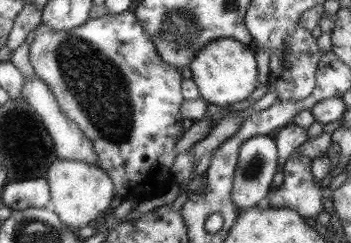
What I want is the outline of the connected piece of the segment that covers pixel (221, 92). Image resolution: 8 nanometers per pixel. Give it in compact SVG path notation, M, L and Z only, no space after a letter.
M231 38L216 39L205 46L190 63L192 80L199 88L201 98L219 108L245 101L259 83L257 61L251 46Z

